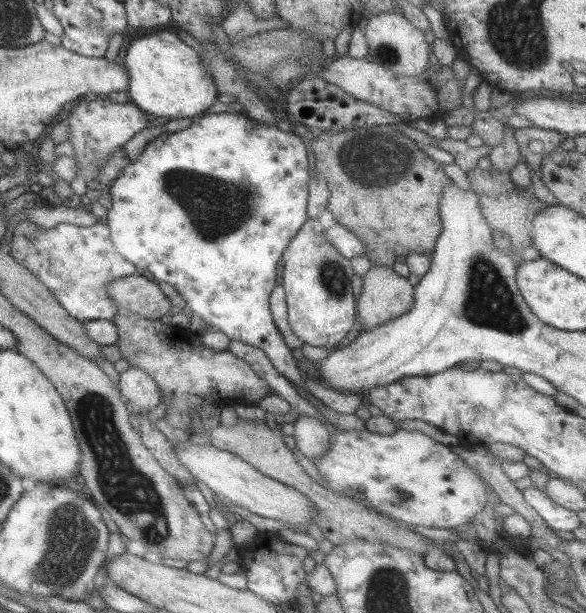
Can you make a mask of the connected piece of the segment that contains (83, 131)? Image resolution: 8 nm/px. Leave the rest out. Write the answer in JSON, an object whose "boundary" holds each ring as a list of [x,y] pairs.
{"boundary":[[[106,96],[86,103],[84,97],[75,103],[66,122],[70,125],[68,142],[74,146],[74,158],[82,166],[82,174],[86,182],[94,181],[102,170],[101,166],[112,154],[122,149],[128,140],[148,126],[147,112],[140,110],[134,103],[118,104]]]}

